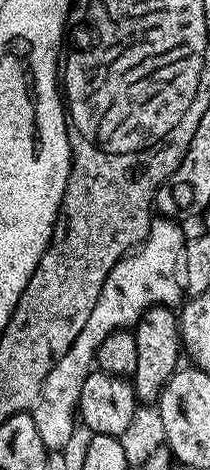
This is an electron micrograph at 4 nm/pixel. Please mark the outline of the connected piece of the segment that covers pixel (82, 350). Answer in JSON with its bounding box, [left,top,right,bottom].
[31,218,187,454]

